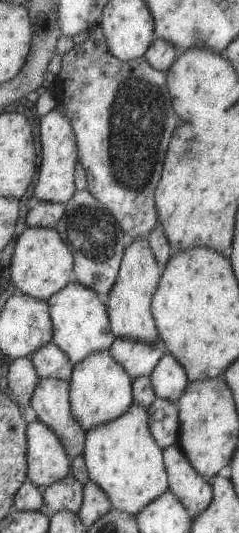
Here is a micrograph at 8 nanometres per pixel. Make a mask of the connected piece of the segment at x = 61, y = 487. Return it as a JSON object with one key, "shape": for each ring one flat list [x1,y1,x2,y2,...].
{"shape":[[70,473,63,479,41,489,44,504,53,510,78,513,82,502,82,485]]}

